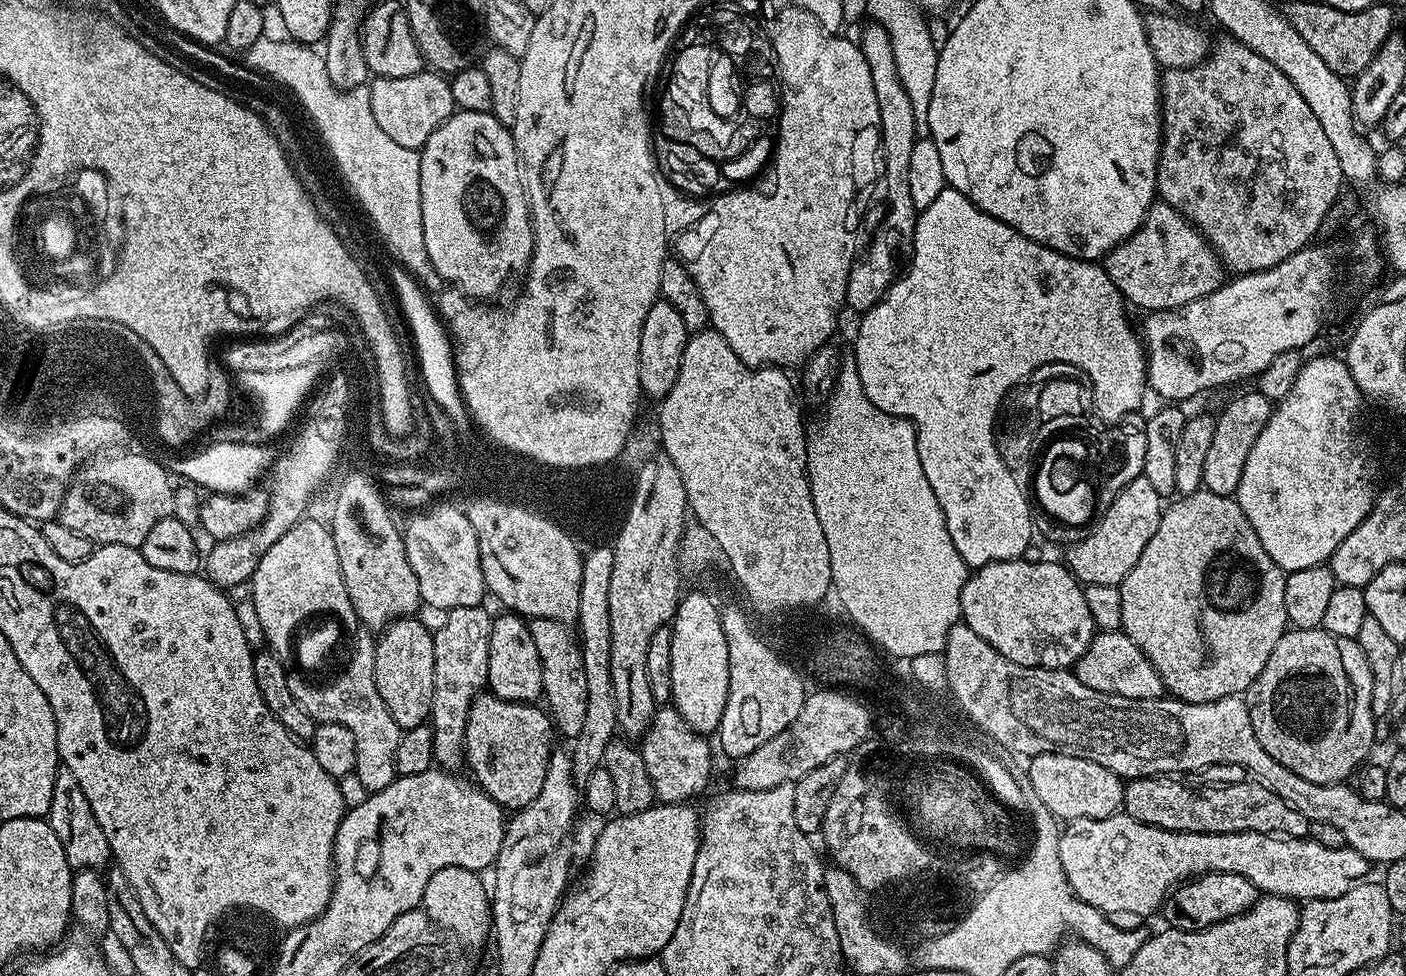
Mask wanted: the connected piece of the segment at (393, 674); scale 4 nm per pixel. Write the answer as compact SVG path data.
M420 618L396 620L379 633L374 654L374 682L378 686L378 694L382 694L382 702L386 702L386 710L390 710L390 718L398 722L403 730L425 723L432 715L434 702L434 642L433 629L427 628Z

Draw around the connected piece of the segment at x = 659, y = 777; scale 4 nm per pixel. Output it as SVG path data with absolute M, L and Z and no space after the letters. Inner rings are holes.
M671 706L657 707L652 715L652 721L644 732L638 747L642 754L642 762L646 762L646 774L650 774L650 782L656 791L656 798L662 804L679 804L681 802L695 801L699 792L708 788L708 779L712 776L712 748L707 744L701 733L694 731L688 723L678 714L678 710Z

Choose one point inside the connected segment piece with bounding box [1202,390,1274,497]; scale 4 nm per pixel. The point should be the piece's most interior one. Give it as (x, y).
(1237, 427)

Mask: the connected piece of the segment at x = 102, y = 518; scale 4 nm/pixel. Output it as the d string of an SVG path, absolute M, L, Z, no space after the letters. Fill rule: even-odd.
M128 451L89 460L76 469L65 487L58 519L70 530L86 534L93 545L117 544L139 549L152 527L172 515L174 480L169 469L140 452Z

